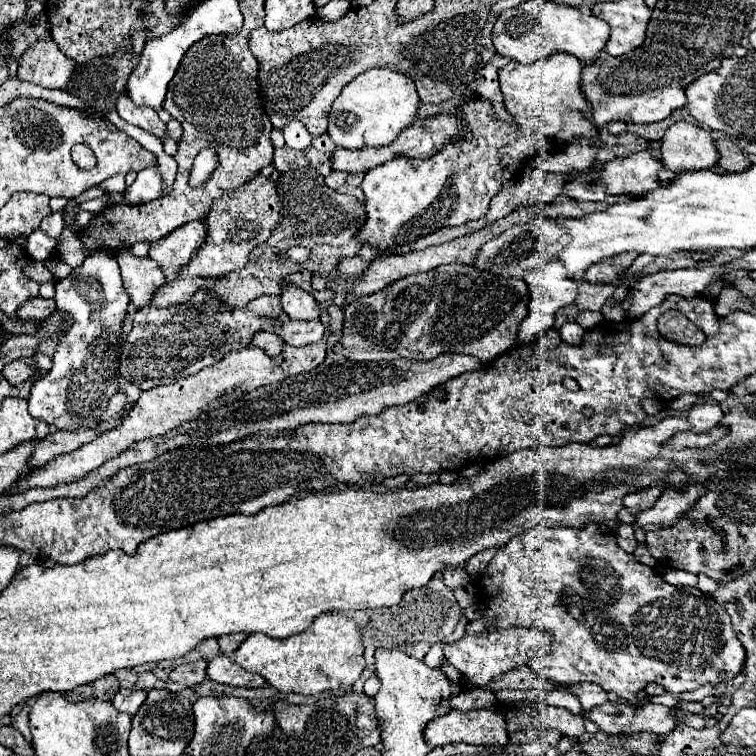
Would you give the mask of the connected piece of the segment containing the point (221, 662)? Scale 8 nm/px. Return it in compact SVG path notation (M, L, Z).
M217 655L209 661L207 677L231 687L263 687L265 685L265 679L261 675L245 671L243 667L233 663L227 655Z

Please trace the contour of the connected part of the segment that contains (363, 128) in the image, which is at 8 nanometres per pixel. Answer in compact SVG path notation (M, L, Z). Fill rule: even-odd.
M373 69L357 75L349 81L339 97L333 101L329 111L329 137L337 147L343 149L369 149L389 145L407 125L419 109L419 97L415 83L389 69Z

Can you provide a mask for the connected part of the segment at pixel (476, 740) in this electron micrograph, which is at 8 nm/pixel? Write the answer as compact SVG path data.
M493 709L477 711L449 711L425 727L425 743L429 747L445 743L473 743L473 745L505 745L505 719Z

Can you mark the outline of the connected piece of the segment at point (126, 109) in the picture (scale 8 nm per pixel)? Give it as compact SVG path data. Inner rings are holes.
M121 95L117 99L117 113L127 123L141 127L141 129L145 129L147 133L151 133L155 137L165 135L165 123L157 117L157 113L153 109L149 109L149 107L133 105L133 101L127 95Z

